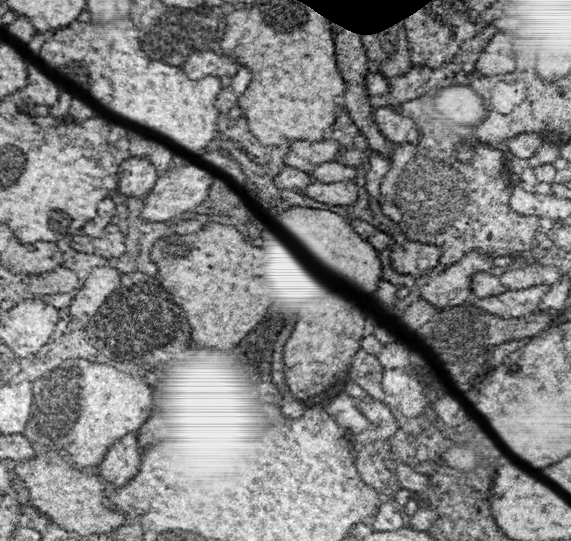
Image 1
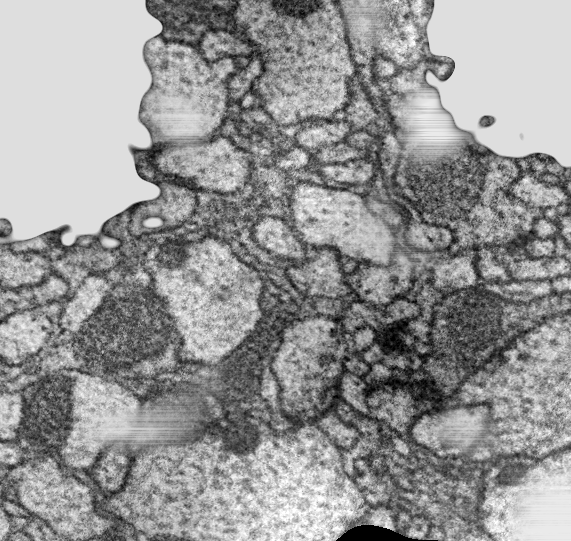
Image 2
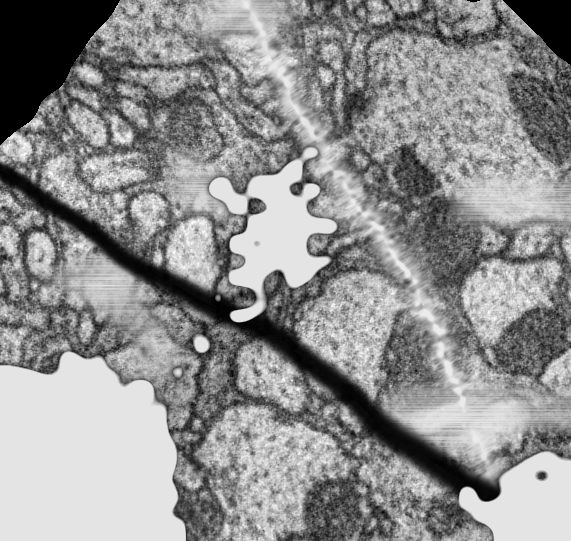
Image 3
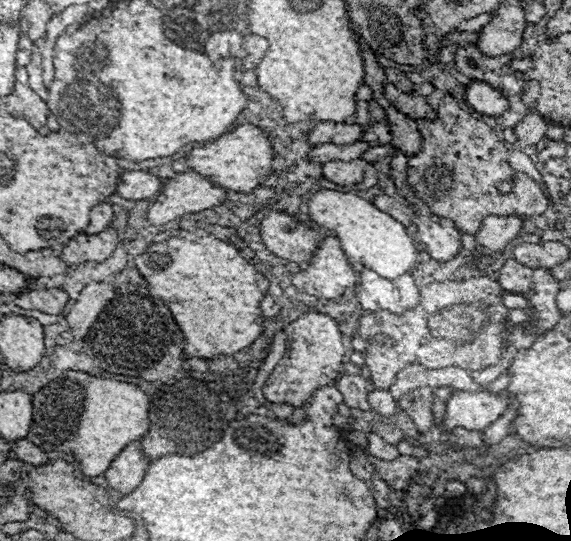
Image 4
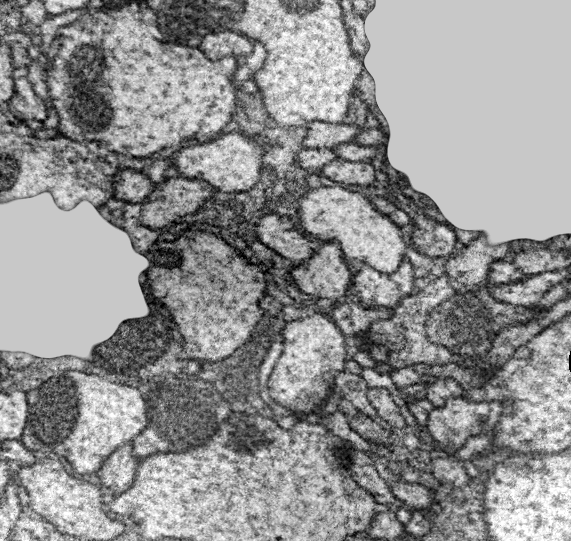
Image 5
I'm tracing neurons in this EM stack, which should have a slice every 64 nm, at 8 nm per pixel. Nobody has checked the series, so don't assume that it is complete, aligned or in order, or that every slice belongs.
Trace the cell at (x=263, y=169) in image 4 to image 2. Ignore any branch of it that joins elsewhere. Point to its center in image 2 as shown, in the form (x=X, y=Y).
(x=217, y=166)

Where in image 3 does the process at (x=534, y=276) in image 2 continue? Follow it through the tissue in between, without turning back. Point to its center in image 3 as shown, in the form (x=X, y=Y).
(x=93, y=127)

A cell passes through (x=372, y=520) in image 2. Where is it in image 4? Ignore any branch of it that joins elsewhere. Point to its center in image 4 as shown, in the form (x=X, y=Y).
(x=391, y=531)

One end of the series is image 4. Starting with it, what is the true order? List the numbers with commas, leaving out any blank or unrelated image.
4, 3, 5, 1, 2

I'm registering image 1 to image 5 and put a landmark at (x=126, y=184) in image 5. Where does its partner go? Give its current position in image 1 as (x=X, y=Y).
(x=134, y=174)

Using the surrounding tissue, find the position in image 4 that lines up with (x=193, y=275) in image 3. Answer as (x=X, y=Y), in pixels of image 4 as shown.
(x=362, y=232)

